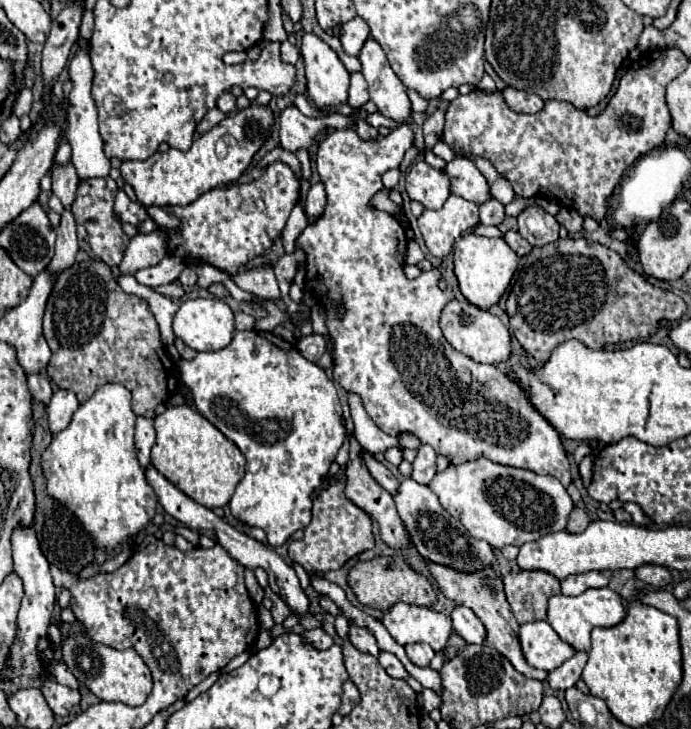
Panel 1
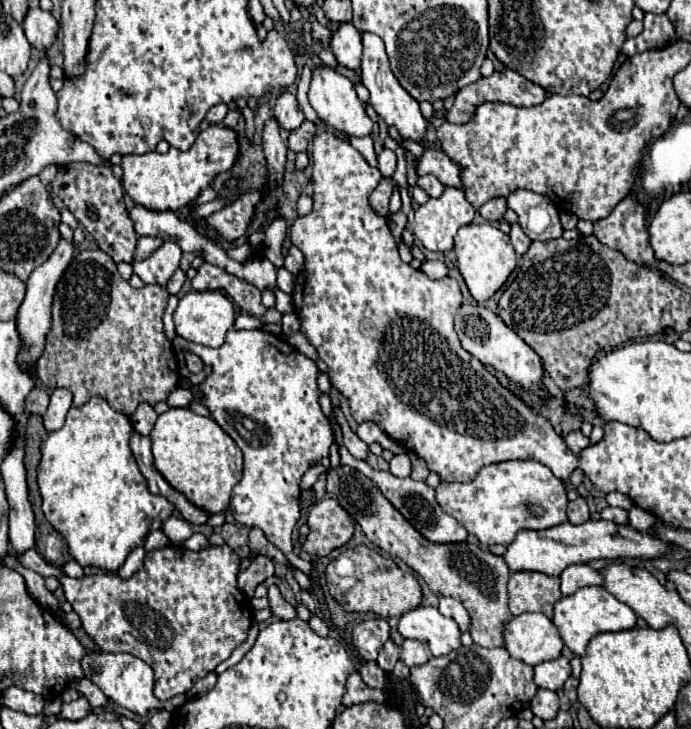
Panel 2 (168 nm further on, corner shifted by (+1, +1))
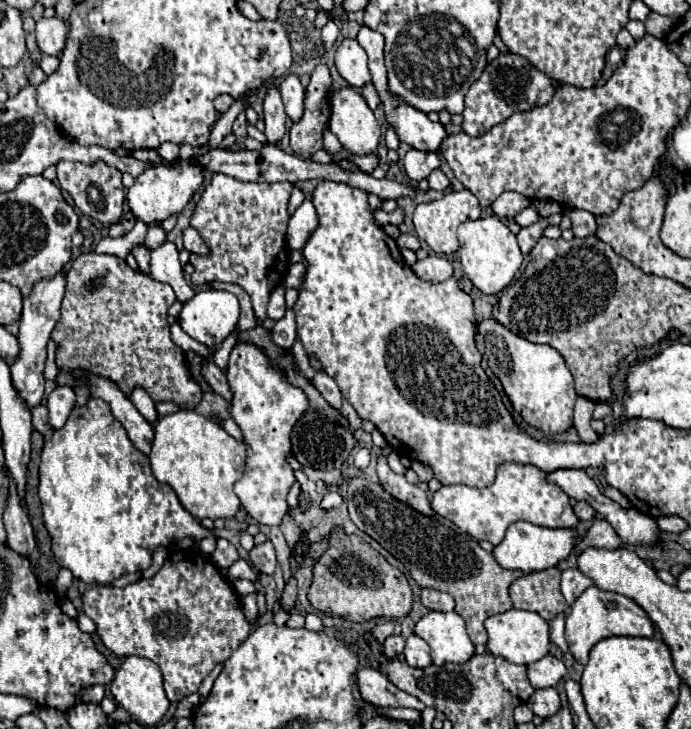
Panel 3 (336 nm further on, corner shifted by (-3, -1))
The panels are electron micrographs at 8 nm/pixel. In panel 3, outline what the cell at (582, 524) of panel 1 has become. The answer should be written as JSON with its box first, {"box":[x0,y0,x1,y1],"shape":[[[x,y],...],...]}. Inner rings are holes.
{"box":[574,502,596,520],"shape":[[[576,502],[576,506],[574,506],[574,514],[578,516],[578,520],[592,520],[594,516],[596,516],[596,512],[594,512],[594,508],[588,504],[588,502]]]}

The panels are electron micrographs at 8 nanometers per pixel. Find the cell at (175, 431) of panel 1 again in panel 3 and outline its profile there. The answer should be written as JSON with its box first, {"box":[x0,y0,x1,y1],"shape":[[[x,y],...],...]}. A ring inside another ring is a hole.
{"box":[148,410,244,518],"shape":[[[178,410],[162,416],[154,424],[154,430],[156,436],[148,456],[154,476],[176,492],[180,504],[194,518],[232,518],[240,508],[240,500],[232,486],[244,472],[244,444],[232,438],[220,424],[194,410]]]}

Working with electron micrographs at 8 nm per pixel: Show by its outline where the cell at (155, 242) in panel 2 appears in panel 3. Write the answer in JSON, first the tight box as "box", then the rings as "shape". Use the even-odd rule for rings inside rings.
{"box":[144,224,166,250],"shape":[[[152,224],[152,226],[150,226],[150,230],[148,230],[148,234],[146,234],[144,246],[146,246],[148,250],[154,250],[154,248],[162,246],[164,242],[166,242],[166,232],[162,230],[162,226],[160,226],[160,224]]]}

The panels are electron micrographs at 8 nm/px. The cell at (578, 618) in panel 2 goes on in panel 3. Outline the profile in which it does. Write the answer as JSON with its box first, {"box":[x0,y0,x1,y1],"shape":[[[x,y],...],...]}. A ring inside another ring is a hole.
{"box":[566,586,654,664],"shape":[[[590,586],[584,590],[576,602],[570,606],[566,614],[566,642],[570,646],[570,652],[576,662],[586,664],[588,654],[596,642],[608,636],[652,636],[654,626],[648,620],[646,612],[632,602],[630,598],[616,594],[616,592],[604,592],[598,586]]]}

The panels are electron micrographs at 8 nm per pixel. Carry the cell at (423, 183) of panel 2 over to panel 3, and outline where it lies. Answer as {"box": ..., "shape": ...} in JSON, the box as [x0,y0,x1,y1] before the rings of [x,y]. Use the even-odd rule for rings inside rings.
{"box":[428,170,450,192],"shape":[[[434,170],[434,172],[428,176],[428,182],[430,182],[430,188],[432,188],[432,190],[438,190],[438,192],[444,192],[444,190],[450,186],[450,180],[444,176],[442,170]]]}

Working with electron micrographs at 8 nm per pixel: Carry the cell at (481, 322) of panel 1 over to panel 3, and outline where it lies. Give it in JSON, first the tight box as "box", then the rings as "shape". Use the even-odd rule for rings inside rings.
{"box":[476,318,576,434],"shape":[[[494,318],[476,324],[476,348],[486,358],[490,370],[500,378],[514,410],[534,428],[546,434],[558,434],[572,426],[572,410],[576,402],[574,380],[558,350],[546,344],[532,344],[516,336]]]}

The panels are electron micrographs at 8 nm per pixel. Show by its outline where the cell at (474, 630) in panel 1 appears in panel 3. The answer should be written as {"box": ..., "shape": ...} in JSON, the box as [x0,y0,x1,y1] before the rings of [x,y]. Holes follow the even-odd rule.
{"box":[422,588,454,612],"shape":[[[424,588],[422,590],[422,604],[430,610],[438,612],[452,612],[454,610],[454,598],[446,592],[438,592],[434,588]]]}

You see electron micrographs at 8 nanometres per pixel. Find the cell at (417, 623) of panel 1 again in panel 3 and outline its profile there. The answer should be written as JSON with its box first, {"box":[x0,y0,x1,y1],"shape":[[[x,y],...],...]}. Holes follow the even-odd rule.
{"box":[414,612,474,662],"shape":[[[428,612],[414,624],[414,634],[424,638],[432,650],[432,662],[466,662],[474,654],[464,620],[456,612]]]}

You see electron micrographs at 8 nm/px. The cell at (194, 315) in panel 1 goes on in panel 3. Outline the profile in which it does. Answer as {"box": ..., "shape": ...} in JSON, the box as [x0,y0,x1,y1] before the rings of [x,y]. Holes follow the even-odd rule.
{"box":[178,288,240,348],"shape":[[[210,288],[200,290],[184,304],[178,322],[190,338],[206,344],[208,348],[218,348],[236,328],[238,314],[240,308],[234,294]]]}

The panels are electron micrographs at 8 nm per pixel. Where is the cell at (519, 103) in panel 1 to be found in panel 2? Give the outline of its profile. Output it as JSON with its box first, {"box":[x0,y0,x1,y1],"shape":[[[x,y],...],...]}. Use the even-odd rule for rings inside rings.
{"box":[446,68,546,124],"shape":[[[504,68],[502,72],[494,72],[492,76],[488,78],[480,78],[476,80],[474,84],[468,84],[464,86],[462,90],[458,90],[456,94],[456,100],[454,100],[454,106],[450,110],[450,114],[446,116],[448,122],[452,124],[466,124],[470,122],[470,118],[474,116],[474,108],[484,104],[484,102],[502,102],[502,104],[512,104],[512,106],[536,106],[536,104],[542,104],[546,98],[546,90],[530,80],[526,80],[524,76],[520,76],[518,72],[510,70],[510,68]]]}

